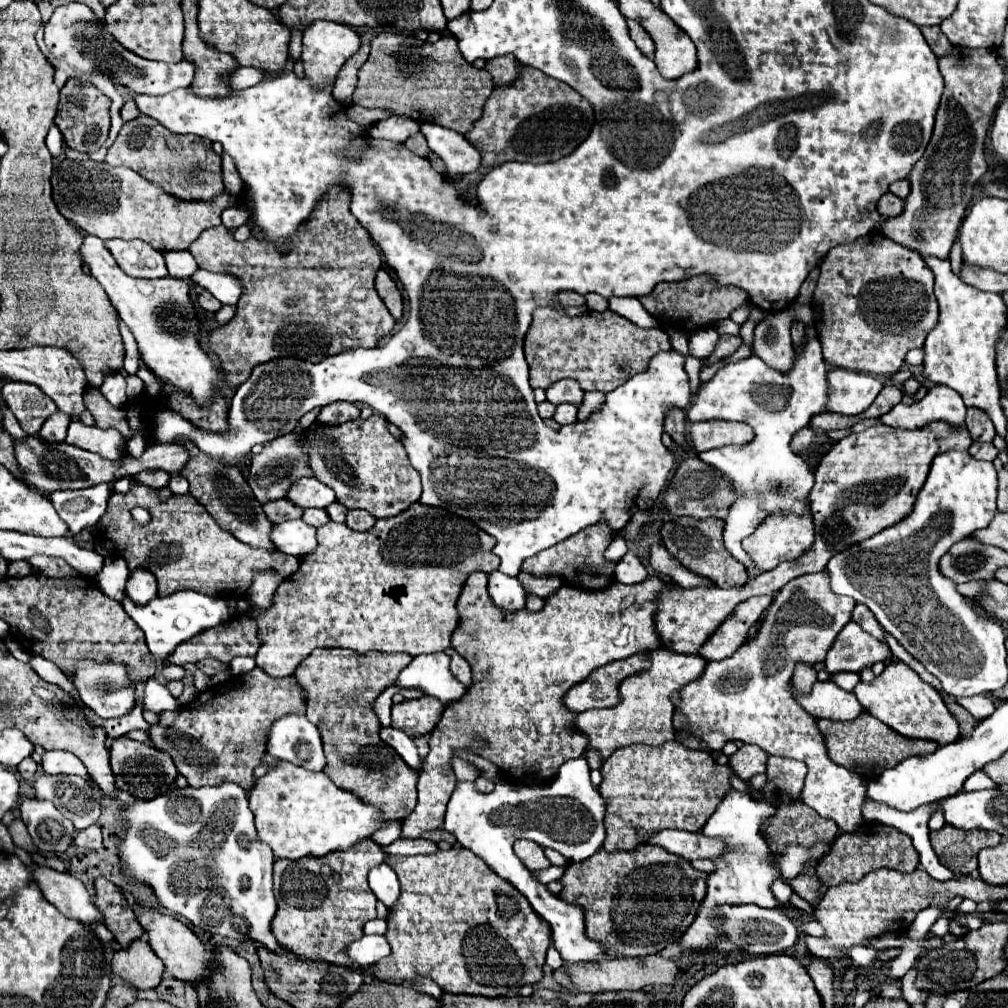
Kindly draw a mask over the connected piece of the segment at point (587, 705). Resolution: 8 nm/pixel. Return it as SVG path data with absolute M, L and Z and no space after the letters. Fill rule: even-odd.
M637 652L633 658L615 660L593 670L583 682L575 684L565 694L565 706L573 712L585 712L591 708L611 708L619 698L619 684L623 678L637 674L639 670L647 670L651 666L649 652Z

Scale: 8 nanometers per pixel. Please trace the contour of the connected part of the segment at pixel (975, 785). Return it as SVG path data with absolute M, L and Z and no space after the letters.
M977 770L975 774L971 774L963 786L965 792L971 792L971 790L985 790L985 788L995 788L997 784L983 772L983 770Z

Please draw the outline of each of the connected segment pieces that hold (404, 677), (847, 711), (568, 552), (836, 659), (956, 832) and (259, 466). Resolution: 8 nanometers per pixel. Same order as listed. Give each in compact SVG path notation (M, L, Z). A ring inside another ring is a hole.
M445 652L421 654L401 670L397 686L401 688L421 688L427 696L439 698L443 704L456 702L465 694L465 686L453 678L449 672L451 658Z
M815 682L811 694L807 696L797 696L793 692L793 696L799 700L799 704L809 712L813 714L815 718L827 718L827 720L853 720L857 718L861 712L863 712L863 706L861 702L857 700L857 696L853 692L847 692L847 690L841 690L839 686L835 686L833 682Z
M589 526L589 530L581 530L579 534L575 534L575 538L567 538L555 544L553 548L547 548L539 552L537 556L529 558L527 562L523 562L521 570L527 570L537 576L557 574L563 578L563 582L579 586L579 588L587 588L587 590L605 588L609 586L613 578L613 566L615 566L605 562L603 558L605 548L611 544L611 536L613 536L613 530L607 530L607 526Z
M851 620L833 642L825 660L825 671L829 674L861 672L863 666L873 666L879 660L887 660L889 652L891 650L887 644L875 640Z
M943 826L937 832L931 832L931 844L937 852L943 866L947 866L953 874L971 874L977 870L977 854L983 848L997 846L1001 836L987 830L969 830L963 832L953 826Z
M295 430L291 434L285 434L283 438L277 438L269 444L263 446L263 450L259 454L253 454L253 460L251 460L251 474L249 474L249 480L251 480L251 490L255 494L255 498L265 504L269 500L277 500L277 498L285 498L289 488L299 480L299 478L313 478L313 470L309 468L307 464L307 454L301 450L301 438L303 438L303 432Z

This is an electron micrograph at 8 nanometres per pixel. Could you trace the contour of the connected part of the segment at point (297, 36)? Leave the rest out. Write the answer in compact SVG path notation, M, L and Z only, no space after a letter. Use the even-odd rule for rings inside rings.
M291 30L291 42L289 42L289 56L291 60L299 60L301 58L301 32L299 30Z

